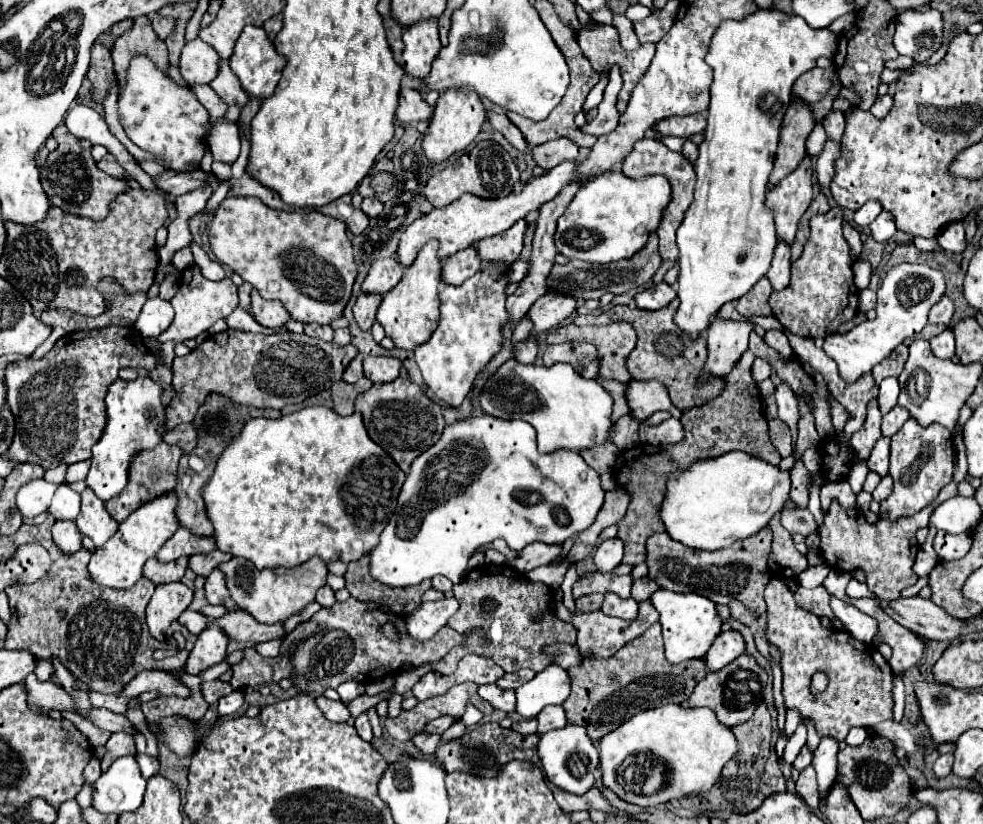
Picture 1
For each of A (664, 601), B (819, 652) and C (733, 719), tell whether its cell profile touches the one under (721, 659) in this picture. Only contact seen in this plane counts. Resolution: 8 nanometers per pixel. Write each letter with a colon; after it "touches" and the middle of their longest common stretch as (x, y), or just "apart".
A: touches (713, 642)
B: apart
C: touches (728, 663)

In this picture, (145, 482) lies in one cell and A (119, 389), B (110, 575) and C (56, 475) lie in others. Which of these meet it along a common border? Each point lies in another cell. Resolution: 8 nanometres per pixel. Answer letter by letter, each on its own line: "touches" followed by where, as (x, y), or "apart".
A: touches (130, 467)
B: touches (144, 503)
C: apart

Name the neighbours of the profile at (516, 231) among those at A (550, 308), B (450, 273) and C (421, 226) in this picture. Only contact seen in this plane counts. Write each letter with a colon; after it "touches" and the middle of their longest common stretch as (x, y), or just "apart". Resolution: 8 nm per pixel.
A: apart
B: touches (478, 253)
C: touches (502, 231)

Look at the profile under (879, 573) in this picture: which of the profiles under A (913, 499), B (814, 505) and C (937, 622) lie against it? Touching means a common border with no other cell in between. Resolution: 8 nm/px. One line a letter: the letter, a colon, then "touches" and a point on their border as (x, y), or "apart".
A: touches (919, 510)
B: touches (823, 520)
C: touches (890, 600)

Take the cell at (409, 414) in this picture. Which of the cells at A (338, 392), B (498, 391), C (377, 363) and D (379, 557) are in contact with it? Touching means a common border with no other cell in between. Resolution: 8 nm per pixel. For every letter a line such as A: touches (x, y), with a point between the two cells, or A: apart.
A: touches (360, 394)
B: apart
C: touches (385, 382)
D: touches (425, 450)

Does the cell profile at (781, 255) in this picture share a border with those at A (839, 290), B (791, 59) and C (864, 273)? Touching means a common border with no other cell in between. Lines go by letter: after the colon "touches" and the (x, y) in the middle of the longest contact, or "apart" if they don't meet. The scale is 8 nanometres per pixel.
A: touches (789, 279)
B: touches (772, 258)
C: apart

